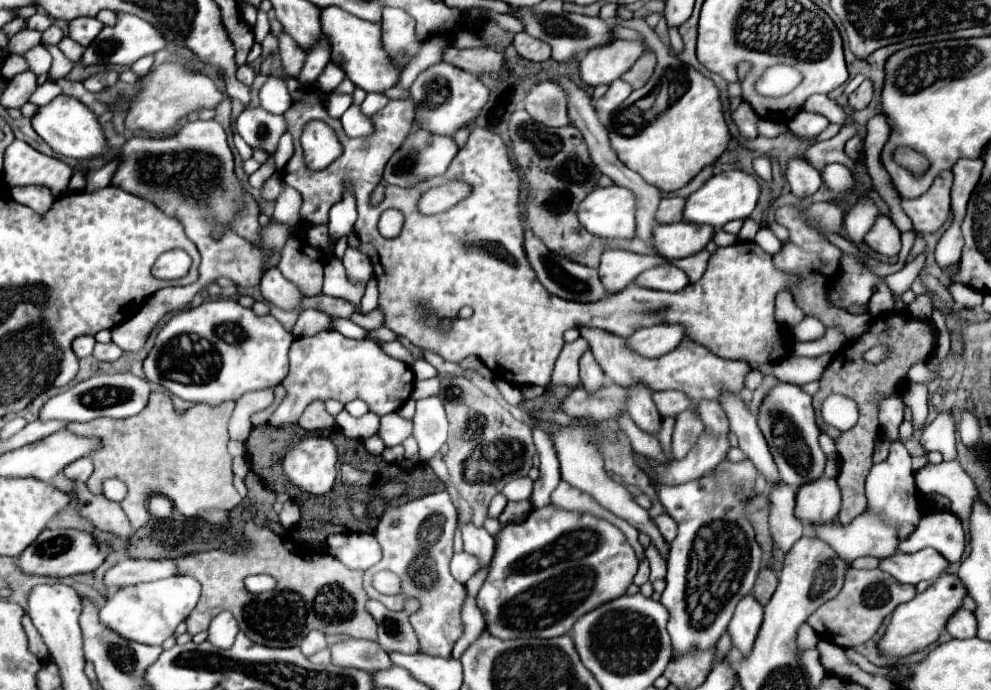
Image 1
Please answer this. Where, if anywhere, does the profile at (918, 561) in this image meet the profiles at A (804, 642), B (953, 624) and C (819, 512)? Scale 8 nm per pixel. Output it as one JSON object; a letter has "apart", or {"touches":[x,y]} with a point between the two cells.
{"A":"apart","B":"apart","C":"apart"}

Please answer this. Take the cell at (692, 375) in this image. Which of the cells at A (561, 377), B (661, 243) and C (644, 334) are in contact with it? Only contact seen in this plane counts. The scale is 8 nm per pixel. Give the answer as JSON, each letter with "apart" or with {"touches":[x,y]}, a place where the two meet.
{"A":{"touches":[585,341]},"B":"apart","C":{"touches":[652,356]}}

